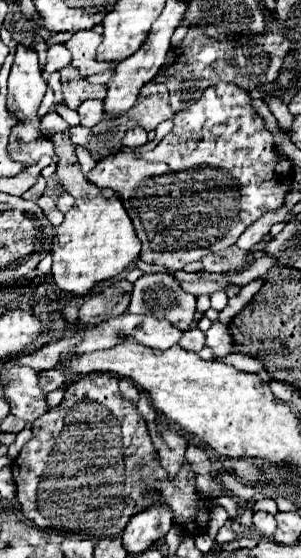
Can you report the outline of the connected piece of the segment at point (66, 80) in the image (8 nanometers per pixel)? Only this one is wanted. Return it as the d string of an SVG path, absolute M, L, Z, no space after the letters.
M73 66L63 68L61 72L61 84L63 84L63 96L65 102L71 110L77 110L81 102L93 98L93 100L103 100L105 98L105 86L103 84L89 84L85 78L73 70Z

